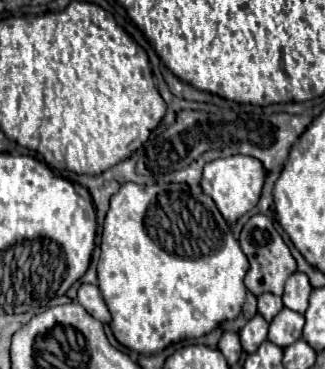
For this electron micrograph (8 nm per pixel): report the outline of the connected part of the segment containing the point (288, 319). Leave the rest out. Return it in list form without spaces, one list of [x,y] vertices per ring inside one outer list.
[[[285,307],[277,313],[277,317],[269,325],[269,341],[279,347],[287,347],[301,337],[303,325],[305,325],[305,317]]]

